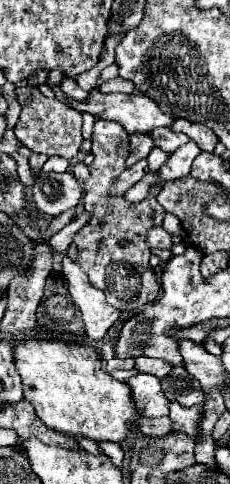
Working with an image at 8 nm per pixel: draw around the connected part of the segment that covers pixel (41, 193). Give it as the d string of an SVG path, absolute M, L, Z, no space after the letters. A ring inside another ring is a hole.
M42 172L34 182L34 204L42 214L58 216L66 210L76 208L82 202L82 184L70 174L54 174Z

